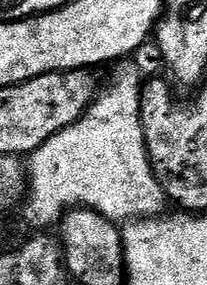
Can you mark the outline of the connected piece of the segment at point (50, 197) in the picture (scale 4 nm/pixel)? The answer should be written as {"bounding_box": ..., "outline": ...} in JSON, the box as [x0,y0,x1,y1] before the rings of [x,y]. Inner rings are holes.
{"bounding_box":[20,63,165,229],"outline":[[[115,63],[112,83],[103,87],[88,111],[28,156],[26,193],[20,208],[25,222],[34,229],[55,225],[65,210],[76,207],[96,210],[117,224],[165,213],[164,190],[148,162],[140,124],[142,77],[139,68],[130,63]]]}

